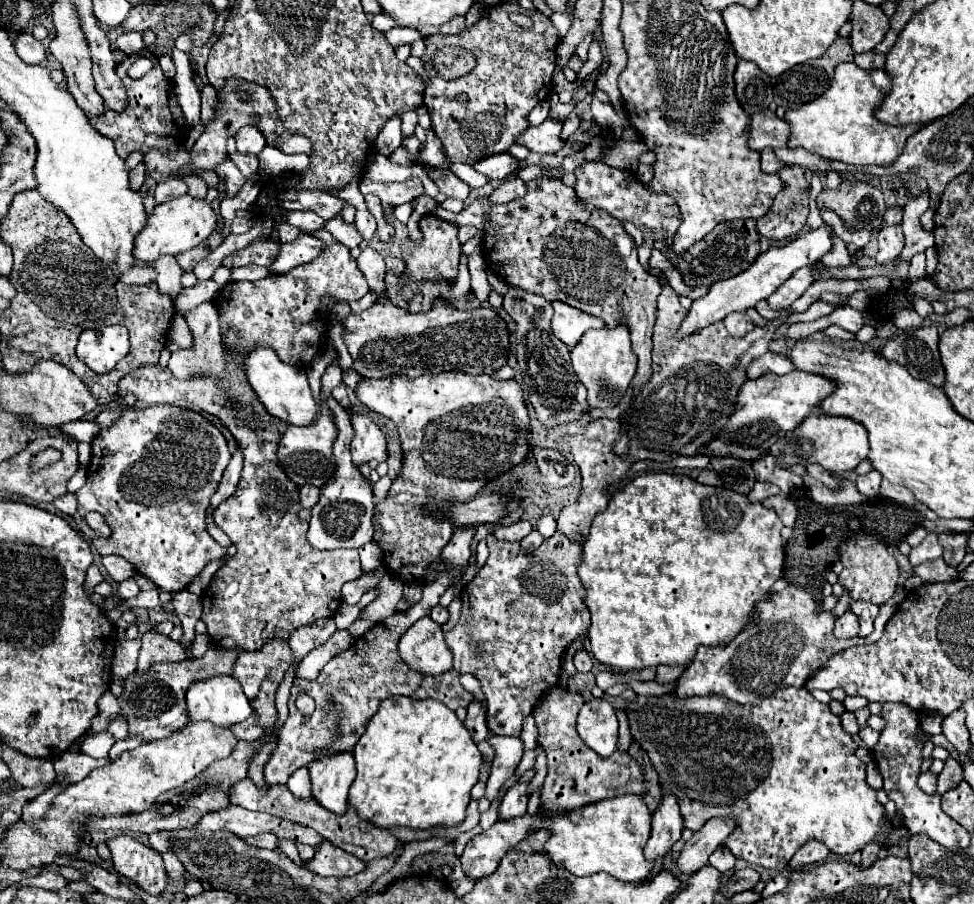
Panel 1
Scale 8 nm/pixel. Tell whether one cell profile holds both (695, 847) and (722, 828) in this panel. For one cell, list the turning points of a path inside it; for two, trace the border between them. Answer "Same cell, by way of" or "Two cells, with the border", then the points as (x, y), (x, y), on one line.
Same cell, by way of (708, 837)

